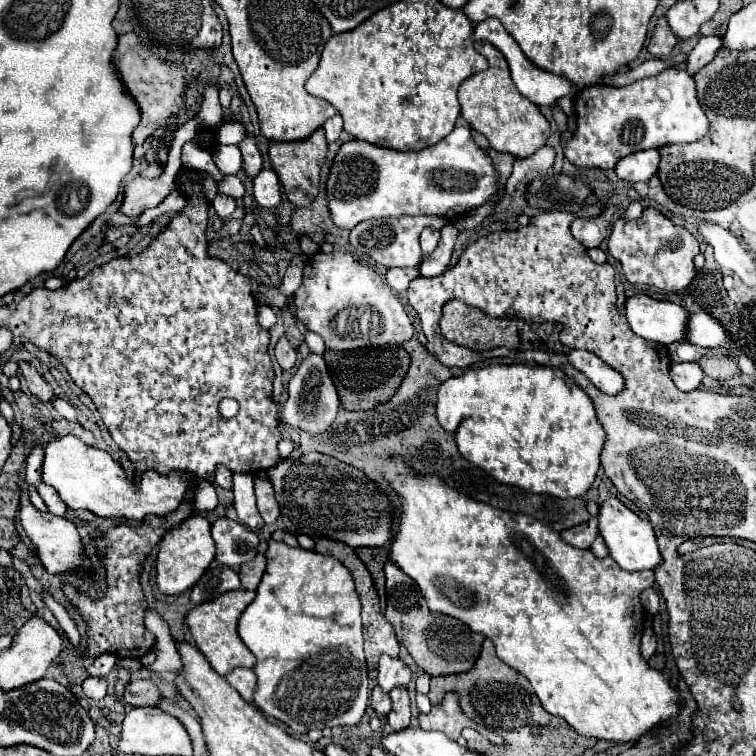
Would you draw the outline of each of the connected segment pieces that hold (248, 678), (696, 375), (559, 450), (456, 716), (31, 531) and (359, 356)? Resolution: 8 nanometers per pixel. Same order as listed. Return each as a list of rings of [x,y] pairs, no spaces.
[[[250,668],[232,670],[232,674],[228,674],[226,680],[238,690],[238,694],[246,702],[252,702],[252,696],[254,696],[254,690],[256,690],[256,684],[258,684],[258,678],[256,678],[256,674]]]
[[[680,362],[680,364],[672,364],[670,366],[670,378],[672,382],[684,390],[684,392],[690,392],[690,390],[696,390],[702,382],[702,368],[696,364],[696,362]]]
[[[491,364],[480,369],[468,369],[462,375],[458,377],[453,376],[446,380],[444,384],[440,384],[440,388],[438,388],[438,400],[436,400],[436,416],[438,416],[438,422],[440,422],[440,426],[444,430],[454,432],[458,428],[456,430],[456,444],[458,444],[460,454],[468,462],[472,462],[474,466],[482,468],[486,474],[494,476],[502,484],[518,486],[522,490],[530,490],[532,488],[534,494],[548,494],[548,496],[556,496],[556,498],[580,498],[580,496],[584,496],[590,490],[590,486],[592,486],[592,482],[596,478],[596,472],[600,468],[600,450],[602,450],[602,444],[604,444],[604,430],[602,430],[600,422],[596,420],[592,400],[584,394],[584,390],[580,390],[572,382],[572,378],[568,378],[558,368],[524,366],[524,364],[508,364],[508,366],[506,364]]]
[[[448,692],[440,704],[434,704],[428,714],[420,714],[418,720],[420,720],[420,728],[422,730],[438,730],[438,732],[444,732],[452,740],[458,740],[460,732],[466,726],[470,726],[470,728],[478,730],[482,736],[486,736],[490,742],[502,744],[502,738],[498,734],[494,734],[494,732],[486,730],[484,726],[472,722],[462,712],[462,708],[458,704],[458,694],[456,692]]]
[[[24,484],[22,492],[20,492],[20,522],[22,522],[22,528],[26,530],[26,534],[30,536],[32,544],[36,546],[36,552],[38,552],[42,566],[50,574],[74,574],[84,582],[88,582],[92,578],[94,568],[92,568],[90,558],[84,552],[84,546],[82,546],[80,536],[78,536],[76,526],[68,518],[58,518],[54,514],[40,514],[30,502],[28,484]]]
[[[402,346],[360,348],[360,350],[350,350],[350,352],[326,350],[324,360],[328,364],[330,378],[338,390],[340,404],[344,410],[372,410],[378,404],[388,402],[398,390],[410,366],[410,356]]]

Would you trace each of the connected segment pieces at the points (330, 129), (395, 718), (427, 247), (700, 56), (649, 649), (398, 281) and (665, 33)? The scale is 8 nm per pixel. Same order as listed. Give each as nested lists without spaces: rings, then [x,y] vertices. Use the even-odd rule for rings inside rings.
[[[338,114],[332,116],[332,118],[324,124],[324,132],[326,132],[326,138],[328,138],[330,144],[336,142],[336,140],[340,138],[340,132],[342,132],[342,118],[340,118]]]
[[[406,688],[392,690],[390,698],[392,698],[392,712],[386,716],[386,720],[394,732],[406,730],[410,726],[410,700]]]
[[[424,228],[424,230],[422,230],[422,236],[420,236],[422,252],[424,252],[424,254],[434,252],[434,248],[438,246],[438,238],[440,238],[440,232],[438,232],[438,230],[434,230],[434,228]]]
[[[702,36],[696,48],[688,56],[688,66],[686,66],[688,74],[694,76],[704,64],[708,64],[720,46],[722,46],[722,40],[718,36]]]
[[[646,628],[644,630],[644,636],[642,636],[642,644],[640,644],[640,654],[644,660],[648,660],[656,650],[656,638],[654,638],[654,632],[652,628]]]
[[[390,268],[390,270],[386,272],[386,282],[388,282],[388,286],[390,286],[392,290],[396,290],[396,292],[406,292],[408,284],[410,284],[414,278],[418,278],[418,276],[420,276],[418,268]]]
[[[658,18],[656,22],[656,28],[652,30],[652,38],[650,38],[650,44],[648,44],[648,52],[656,58],[664,58],[672,52],[672,48],[676,46],[678,38],[672,34],[666,18]]]

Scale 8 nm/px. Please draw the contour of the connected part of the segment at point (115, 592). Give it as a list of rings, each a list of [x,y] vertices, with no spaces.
[[[182,504],[176,514],[170,514],[168,518],[152,518],[148,516],[142,526],[118,526],[110,528],[106,534],[96,536],[96,546],[100,554],[104,556],[106,564],[106,580],[108,580],[108,594],[100,600],[90,600],[88,596],[78,594],[72,586],[64,586],[64,594],[82,610],[84,620],[88,622],[88,648],[86,656],[98,656],[102,652],[110,652],[118,658],[142,658],[152,646],[154,636],[144,628],[144,608],[146,598],[142,594],[138,572],[142,570],[142,562],[146,554],[158,544],[158,540],[164,536],[166,530],[180,524],[184,518],[192,514],[190,504]]]

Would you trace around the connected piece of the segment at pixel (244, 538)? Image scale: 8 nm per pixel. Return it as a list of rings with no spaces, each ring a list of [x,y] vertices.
[[[218,518],[212,524],[212,538],[216,542],[216,560],[224,566],[240,566],[258,554],[260,538],[254,530],[228,518]]]

